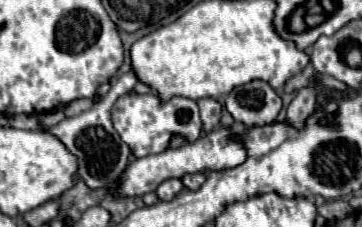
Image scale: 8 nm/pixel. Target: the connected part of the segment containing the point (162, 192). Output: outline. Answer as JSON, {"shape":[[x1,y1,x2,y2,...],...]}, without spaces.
{"shape":[[164,180,158,188,156,188,156,196,162,200,162,202,170,202,172,198,176,198,176,194,180,194,180,190,184,190,184,184,182,180]]}

